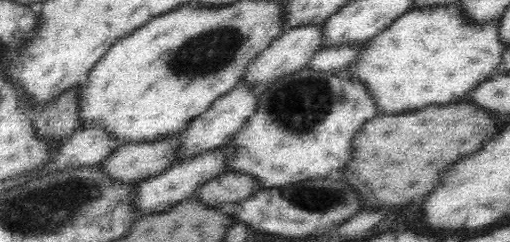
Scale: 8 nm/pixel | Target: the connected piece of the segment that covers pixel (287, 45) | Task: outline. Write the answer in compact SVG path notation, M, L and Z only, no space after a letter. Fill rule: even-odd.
M308 25L286 30L278 40L274 40L266 50L262 50L248 66L246 74L240 82L254 86L271 84L277 78L282 78L286 73L299 71L306 68L312 60L313 54L322 49L322 25Z

